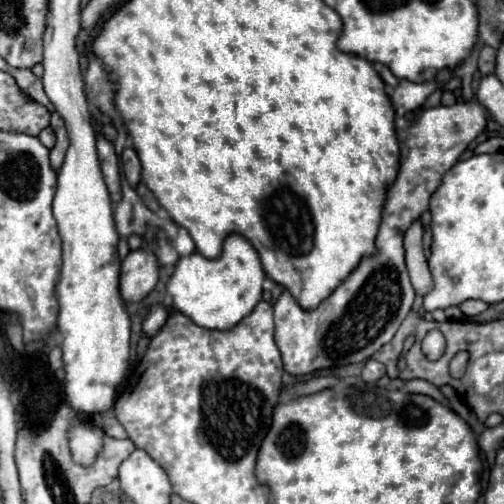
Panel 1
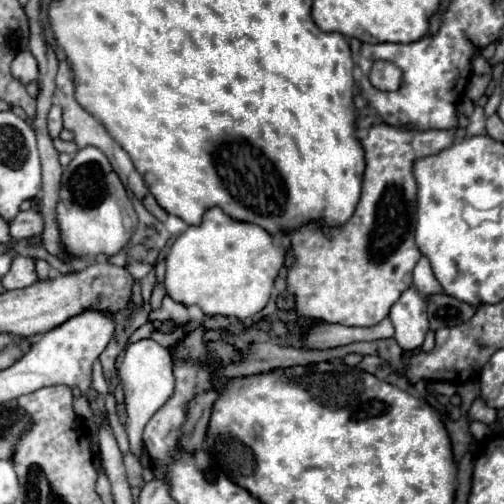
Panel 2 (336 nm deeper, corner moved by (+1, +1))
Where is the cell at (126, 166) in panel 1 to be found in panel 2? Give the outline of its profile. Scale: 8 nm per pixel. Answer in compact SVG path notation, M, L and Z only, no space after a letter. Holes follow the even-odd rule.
M131 172L131 174L129 174L129 188L131 188L131 192L133 192L139 200L143 200L143 198L147 196L147 186L145 186L143 178L139 176L139 172Z

